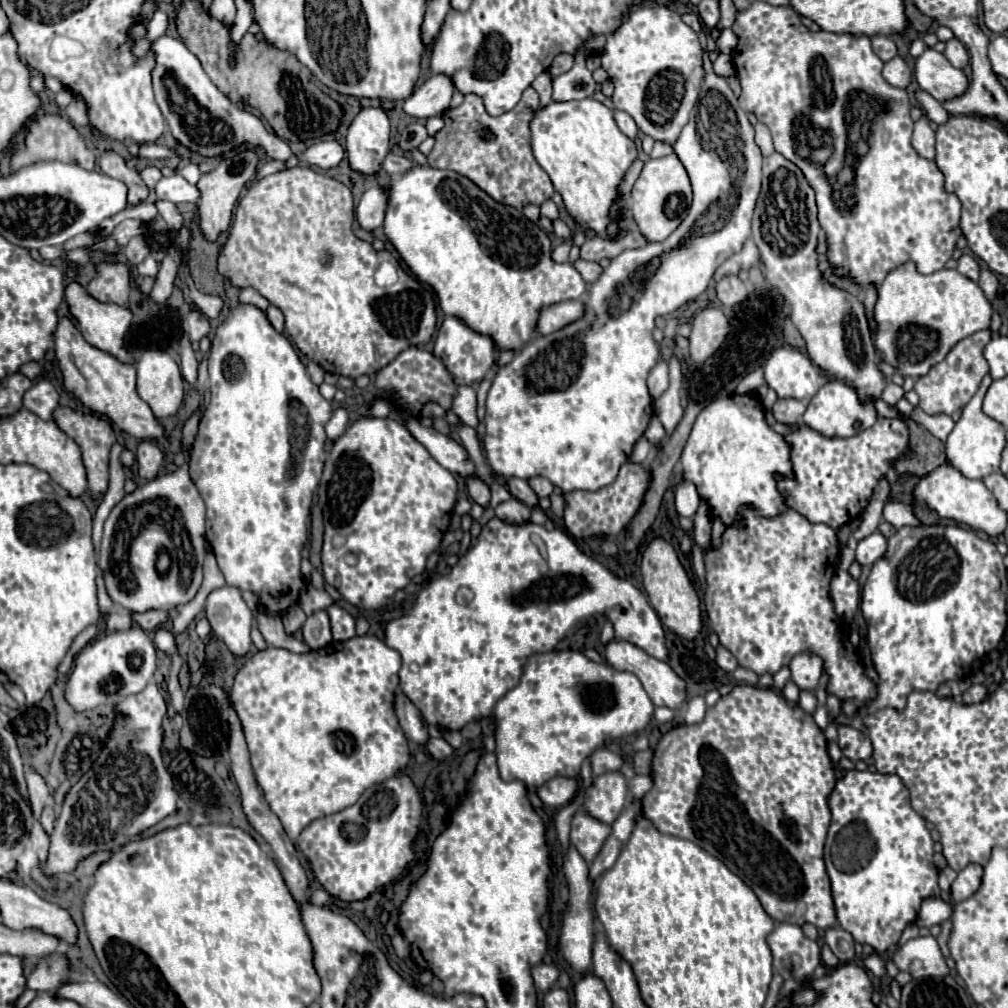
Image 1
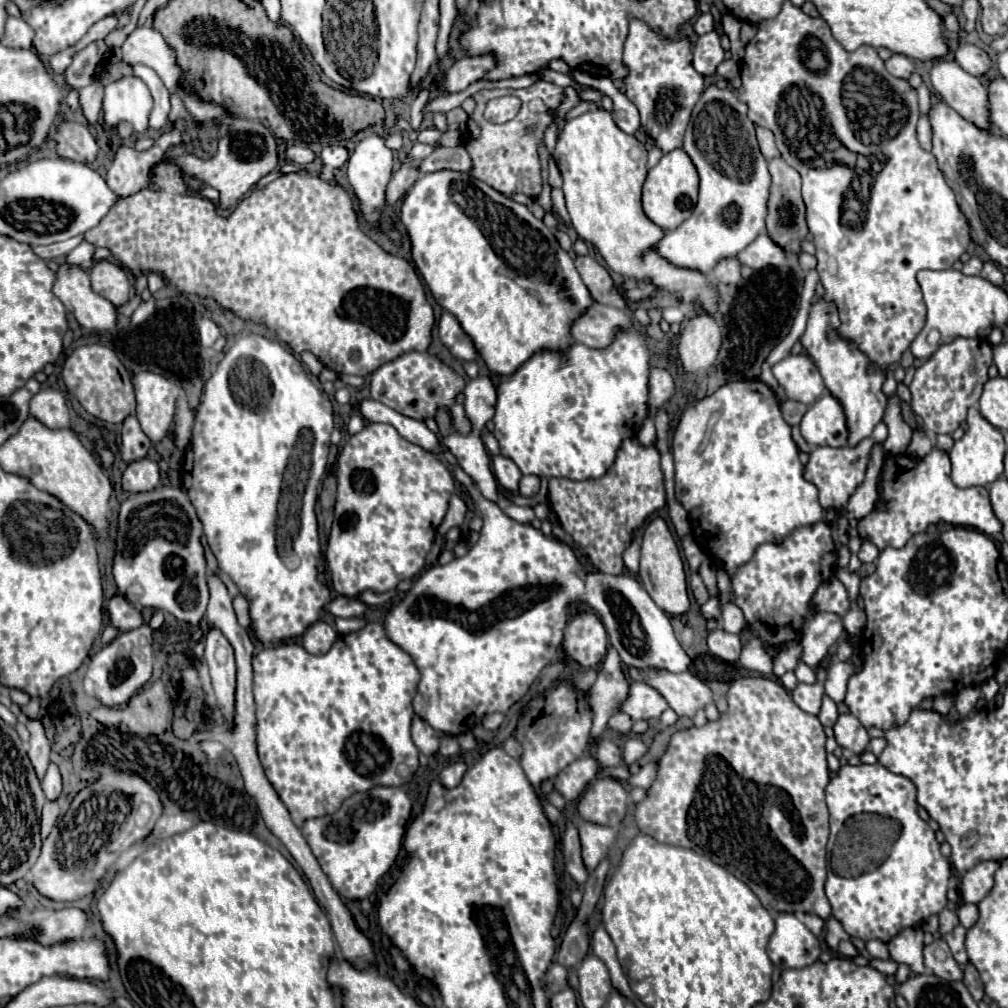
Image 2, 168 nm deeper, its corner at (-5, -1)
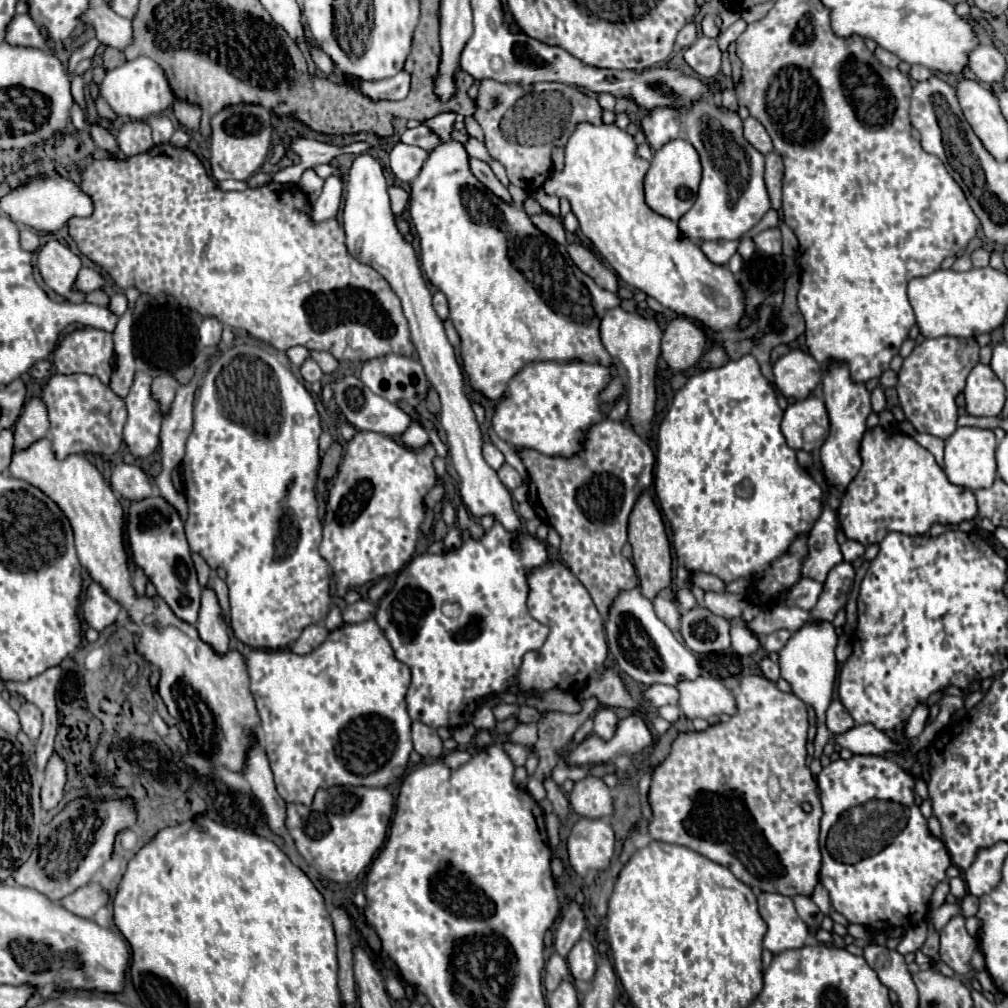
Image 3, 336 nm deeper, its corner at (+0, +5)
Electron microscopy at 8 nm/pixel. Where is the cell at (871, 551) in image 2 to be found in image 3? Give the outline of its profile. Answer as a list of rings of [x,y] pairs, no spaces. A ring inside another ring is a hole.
[[[846,540],[842,544],[842,554],[844,554],[846,562],[852,562],[852,560],[864,556],[864,546],[860,542],[856,542],[856,540]]]

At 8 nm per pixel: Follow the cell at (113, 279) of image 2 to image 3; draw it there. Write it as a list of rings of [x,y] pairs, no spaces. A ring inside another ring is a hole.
[[[82,268],[78,274],[78,282],[76,288],[82,292],[94,292],[98,288],[102,288],[106,284],[104,276],[100,272],[96,272],[94,268]]]

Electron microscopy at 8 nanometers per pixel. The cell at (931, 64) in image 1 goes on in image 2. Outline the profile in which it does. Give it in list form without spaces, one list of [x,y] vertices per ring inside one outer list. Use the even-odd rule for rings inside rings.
[[[937,60],[931,70],[933,90],[967,122],[991,130],[991,108],[987,108],[987,88],[979,78],[967,74],[957,62]]]

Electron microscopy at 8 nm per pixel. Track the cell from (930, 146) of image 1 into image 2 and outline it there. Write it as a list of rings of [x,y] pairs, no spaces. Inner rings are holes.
[[[921,116],[921,118],[919,118],[917,138],[919,138],[919,144],[921,144],[923,150],[931,150],[931,124],[929,124],[927,116]]]

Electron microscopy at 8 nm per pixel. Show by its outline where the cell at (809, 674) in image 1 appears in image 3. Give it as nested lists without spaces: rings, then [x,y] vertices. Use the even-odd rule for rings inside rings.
[[[840,562],[830,570],[824,586],[826,594],[818,600],[818,604],[810,610],[810,622],[834,622],[836,612],[844,606],[846,594],[852,590],[854,584],[854,568],[848,562]]]

